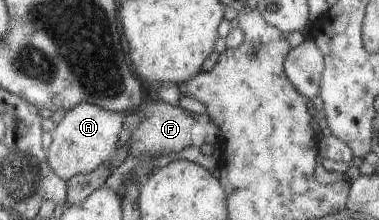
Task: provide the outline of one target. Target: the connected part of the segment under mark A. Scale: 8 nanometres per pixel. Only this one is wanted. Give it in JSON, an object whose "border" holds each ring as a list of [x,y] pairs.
{"border":[[[85,102],[73,106],[65,112],[50,135],[51,142],[46,151],[48,166],[67,181],[72,175],[89,173],[107,159],[112,161],[123,116],[124,113],[104,110]]]}

